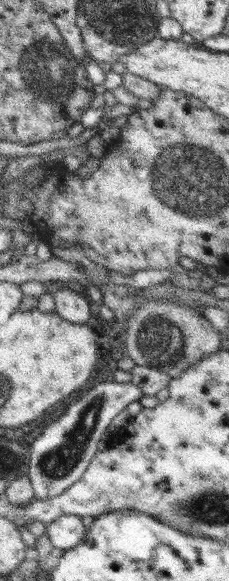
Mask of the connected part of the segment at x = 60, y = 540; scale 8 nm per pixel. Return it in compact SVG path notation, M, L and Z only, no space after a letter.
M63 515L46 524L46 533L55 548L68 551L73 548L86 533L81 517Z

